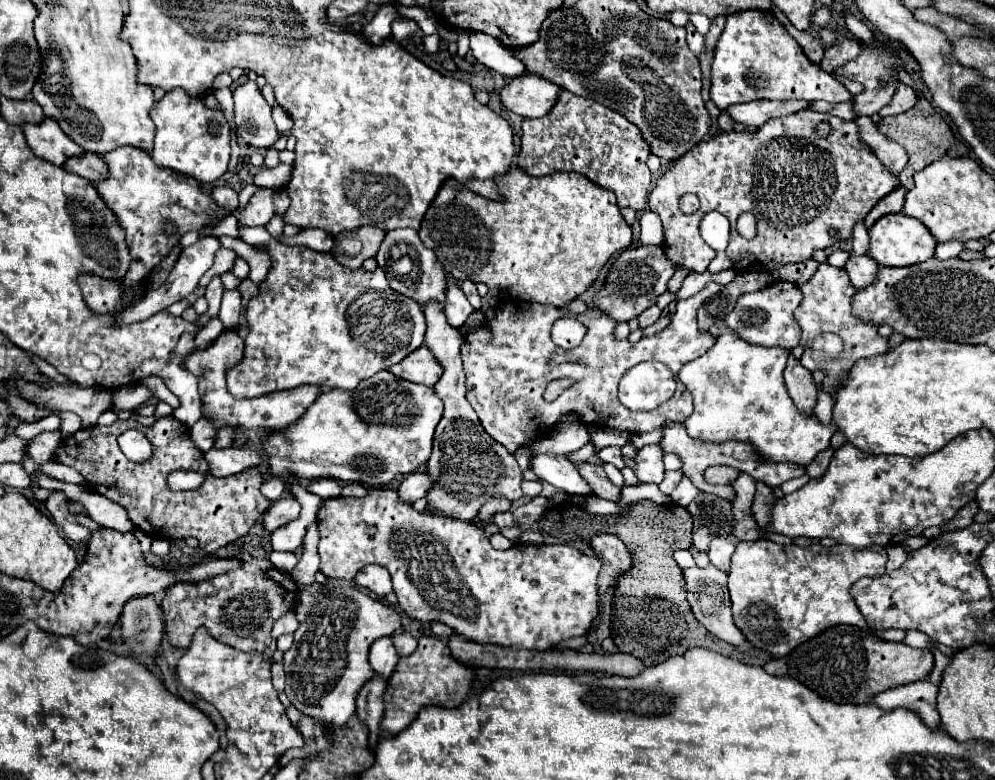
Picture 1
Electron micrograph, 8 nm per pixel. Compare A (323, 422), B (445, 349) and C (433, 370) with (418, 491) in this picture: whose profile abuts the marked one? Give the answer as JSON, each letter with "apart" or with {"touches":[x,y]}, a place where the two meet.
{"A":{"touches":[411,472]},"B":{"touches":[430,480]},"C":"apart"}

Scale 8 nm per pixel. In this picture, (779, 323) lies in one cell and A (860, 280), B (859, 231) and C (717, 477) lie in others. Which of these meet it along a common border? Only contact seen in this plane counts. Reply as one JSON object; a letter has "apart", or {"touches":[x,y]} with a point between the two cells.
{"A":"apart","B":"apart","C":"apart"}

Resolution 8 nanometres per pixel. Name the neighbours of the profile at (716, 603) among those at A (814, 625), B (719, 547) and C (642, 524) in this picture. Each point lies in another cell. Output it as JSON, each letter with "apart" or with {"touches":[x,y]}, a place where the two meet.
{"A":{"touches":[732,612]},"B":{"touches":[719,568]},"C":{"touches":[701,624]}}

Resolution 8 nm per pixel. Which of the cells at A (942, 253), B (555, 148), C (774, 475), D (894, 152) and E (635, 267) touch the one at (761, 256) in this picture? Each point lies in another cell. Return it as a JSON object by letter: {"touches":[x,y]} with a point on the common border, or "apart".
{"A":"apart","B":{"touches":[647,198]},"C":"apart","D":{"touches":[871,151]},"E":{"touches":[668,258]}}

